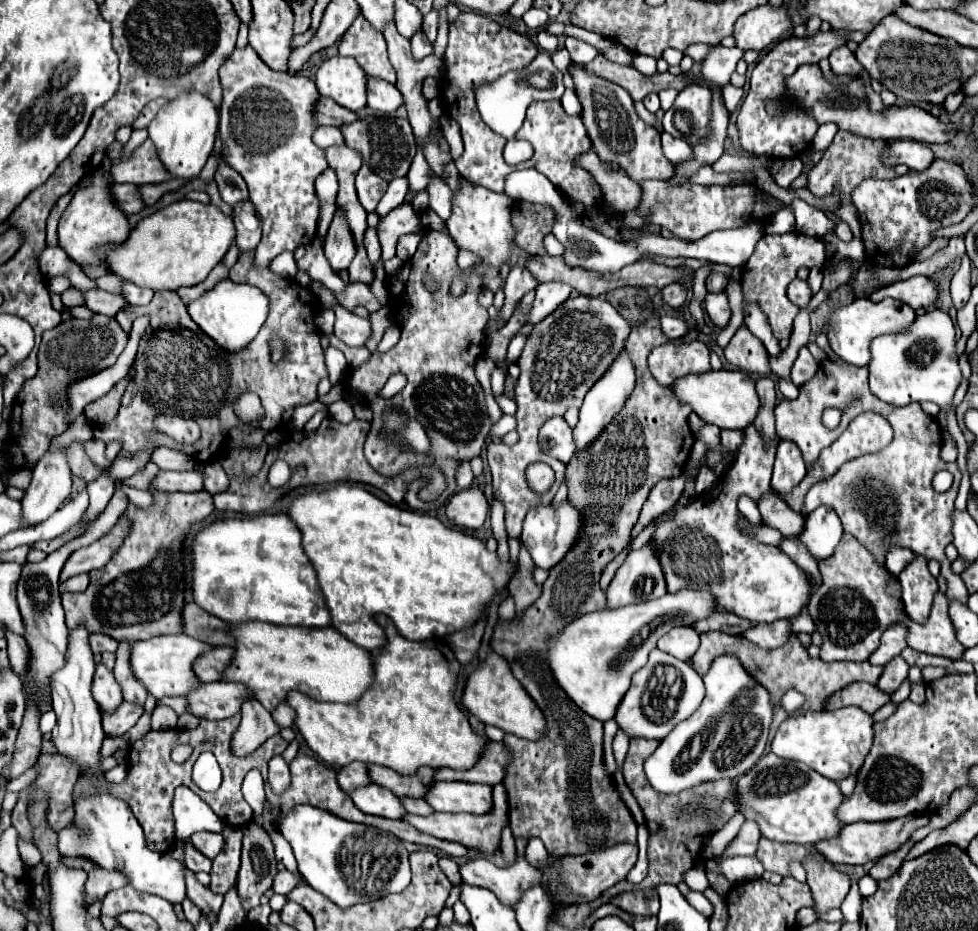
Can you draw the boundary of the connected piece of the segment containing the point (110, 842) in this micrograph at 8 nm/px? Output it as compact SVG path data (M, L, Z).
M101 791L101 793L91 795L91 797L81 797L81 799L75 801L73 827L67 827L67 829L59 831L59 853L63 857L89 857L89 859L97 861L105 869L123 871L131 879L133 887L137 887L139 891L145 891L145 893L159 895L159 897L171 901L173 905L183 903L183 899L187 897L185 895L185 865L183 865L183 861L177 861L169 853L149 851L145 847L143 829L137 823L137 819L133 817L131 809L125 805L125 801L121 801L117 797L111 797L107 791Z

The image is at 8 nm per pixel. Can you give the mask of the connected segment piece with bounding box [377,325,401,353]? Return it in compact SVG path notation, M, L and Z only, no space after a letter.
M391 325L387 331L385 331L385 335L383 335L383 341L379 343L379 353L381 351L389 351L391 347L395 347L397 345L397 341L399 341L399 337L401 337L401 329L397 327L397 325Z

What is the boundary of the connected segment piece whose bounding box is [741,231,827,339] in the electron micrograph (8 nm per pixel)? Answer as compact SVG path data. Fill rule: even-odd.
M791 231L787 235L763 235L757 243L751 261L745 263L741 273L741 285L743 285L743 297L745 303L757 303L763 313L769 319L769 325L773 327L773 335L777 339L787 339L793 331L793 319L797 317L799 309L787 299L787 285L795 279L795 273L799 267L813 267L823 265L827 261L825 245L821 239L809 237L799 231Z

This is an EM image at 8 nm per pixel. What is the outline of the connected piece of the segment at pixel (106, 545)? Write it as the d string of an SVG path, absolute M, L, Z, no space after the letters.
M121 517L105 537L101 537L99 541L95 541L89 547L83 547L83 549L77 549L75 553L71 553L71 557L63 565L61 581L67 581L69 577L79 575L79 573L89 573L93 569L101 569L111 559L113 551L119 549L119 545L127 533L129 533L129 521L125 517Z

